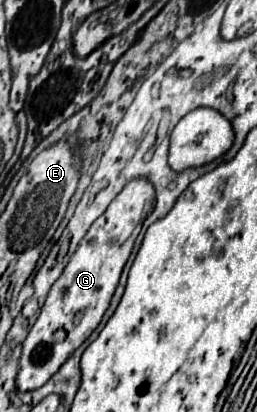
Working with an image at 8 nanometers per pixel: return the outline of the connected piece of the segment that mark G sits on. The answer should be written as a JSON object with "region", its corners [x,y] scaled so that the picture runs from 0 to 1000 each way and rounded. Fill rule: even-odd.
{"region":[[[521,434],[467,464],[467,473],[428,493],[405,522],[381,527],[342,556],[335,575],[311,585],[304,604],[272,624],[249,663],[202,692],[148,779],[132,784],[93,828],[78,900],[62,915],[62,944],[78,954],[163,939],[381,794],[405,755],[428,740],[475,648],[506,624],[521,580],[537,575],[576,517],[591,517],[591,498],[591,449],[576,449],[576,439],[560,434]],[[311,755],[327,755],[327,765],[304,774]]]}

